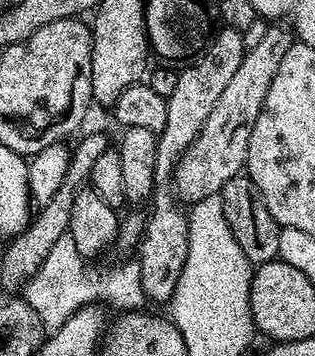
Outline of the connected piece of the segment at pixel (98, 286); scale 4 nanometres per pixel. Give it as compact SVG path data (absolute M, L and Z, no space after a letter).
M63 234L58 236L54 248L50 248L50 256L42 260L34 276L24 283L22 297L30 304L30 308L34 308L34 312L38 312L38 320L42 320L45 331L57 330L83 306L99 302L120 302L121 311L134 312L143 307L140 305L145 305L139 261L124 262L120 270L114 271L113 274L98 274L88 270L88 266L89 263L78 252L72 237L69 234Z

